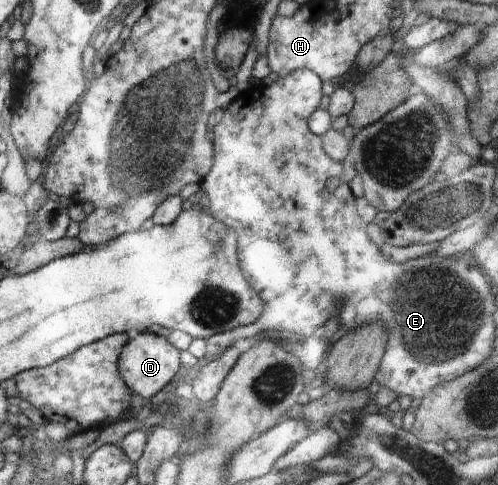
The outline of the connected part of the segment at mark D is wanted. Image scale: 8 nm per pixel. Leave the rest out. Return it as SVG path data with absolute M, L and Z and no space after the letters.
M154 330L139 332L138 337L130 337L128 345L120 355L120 373L131 392L149 399L162 391L168 383L175 383L181 372L179 351L165 337L154 335Z

